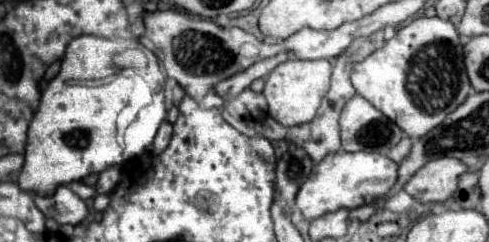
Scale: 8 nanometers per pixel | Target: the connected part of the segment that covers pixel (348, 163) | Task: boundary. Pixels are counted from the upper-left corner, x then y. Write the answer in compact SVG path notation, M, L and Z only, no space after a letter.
M333 153L327 155L321 163L317 163L307 177L307 181L299 187L295 195L295 205L301 209L303 219L311 221L327 211L335 211L339 207L353 209L365 201L375 201L383 197L397 177L397 165L381 153Z

